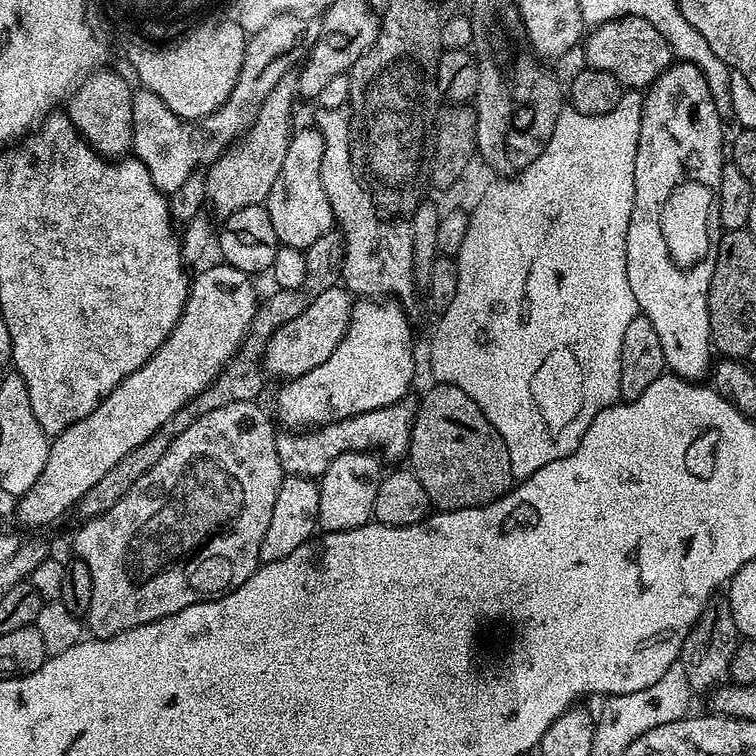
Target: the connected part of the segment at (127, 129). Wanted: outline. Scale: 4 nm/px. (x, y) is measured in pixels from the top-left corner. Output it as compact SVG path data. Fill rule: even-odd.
M97 70L89 72L79 81L78 87L67 97L66 114L76 127L80 139L85 140L99 156L124 158L132 152L133 85L130 86L116 72Z

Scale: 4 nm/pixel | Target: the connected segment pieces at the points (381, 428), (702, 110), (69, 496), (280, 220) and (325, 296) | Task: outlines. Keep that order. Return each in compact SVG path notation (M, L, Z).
M405 398L399 400L397 404L363 412L345 420L336 420L333 424L300 430L295 434L277 435L278 462L284 467L287 475L319 478L324 475L326 466L330 466L330 462L338 458L338 454L347 452L371 453L375 450L385 461L386 459L403 461L408 454L408 444L412 441L412 423L416 420L417 407L415 399Z
M673 62L665 72L653 82L652 87L647 89L644 96L644 117L640 127L638 138L638 150L634 158L634 206L630 214L630 226L626 230L626 278L630 278L630 290L634 290L637 309L650 322L654 322L654 330L658 330L658 338L662 341L662 354L665 365L675 375L683 380L700 382L709 375L714 363L714 345L712 342L712 327L710 326L710 310L708 309L708 291L710 290L710 278L714 274L716 255L720 249L722 229L720 227L720 198L717 189L720 187L720 175L726 163L726 136L724 140L725 121L716 108L710 86L698 70L698 66L687 62Z
M223 262L191 277L188 297L174 330L170 330L170 334L162 342L162 346L158 346L156 353L142 367L134 370L134 374L126 377L105 400L101 400L96 409L86 414L86 418L62 430L60 435L49 443L46 466L42 474L38 474L38 482L34 482L34 486L30 486L30 490L26 490L26 494L19 497L15 519L20 519L28 528L40 528L43 524L54 523L63 512L71 513L82 494L86 494L86 490L90 490L94 482L99 482L105 476L106 470L112 469L125 454L130 454L130 450L142 446L142 442L146 442L146 438L150 438L154 430L161 428L173 414L182 410L182 406L186 406L188 400L202 394L202 390L206 390L206 386L210 386L214 378L218 378L221 370L232 361L232 356L240 349L256 313L258 297L252 280L253 277L249 273Z
M314 126L297 127L289 138L286 158L266 201L274 234L283 247L307 250L320 244L323 236L334 228L330 198L326 198L326 190L322 190L323 149L322 134Z
M333 286L314 297L306 310L298 314L298 318L290 318L290 322L274 330L274 334L266 342L263 363L265 373L269 377L281 376L279 379L287 382L314 370L314 366L322 366L322 362L326 362L330 354L338 350L338 342L342 342L350 326L353 307L353 297L343 286Z

